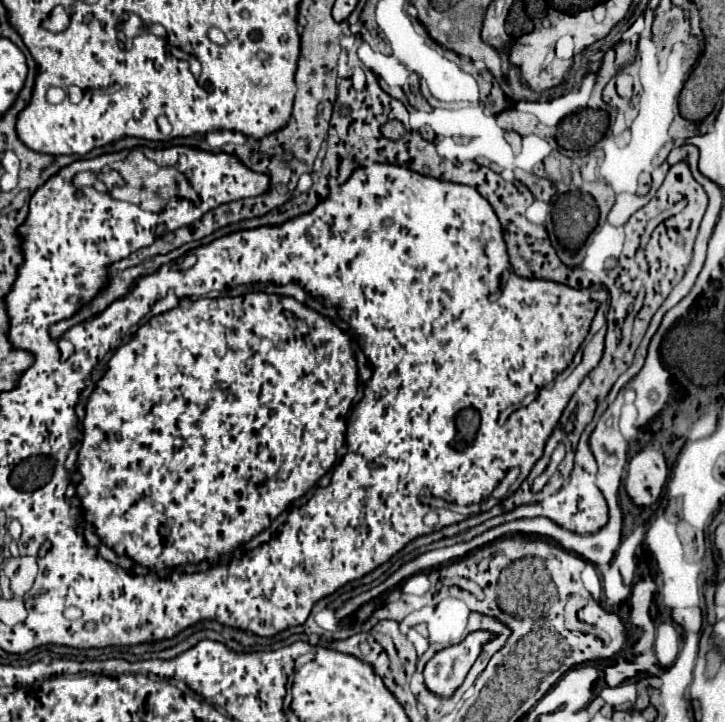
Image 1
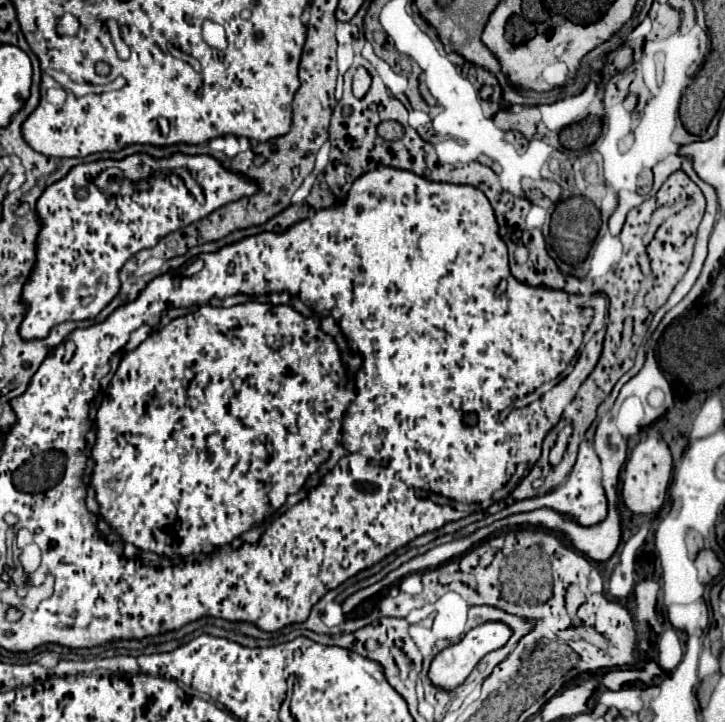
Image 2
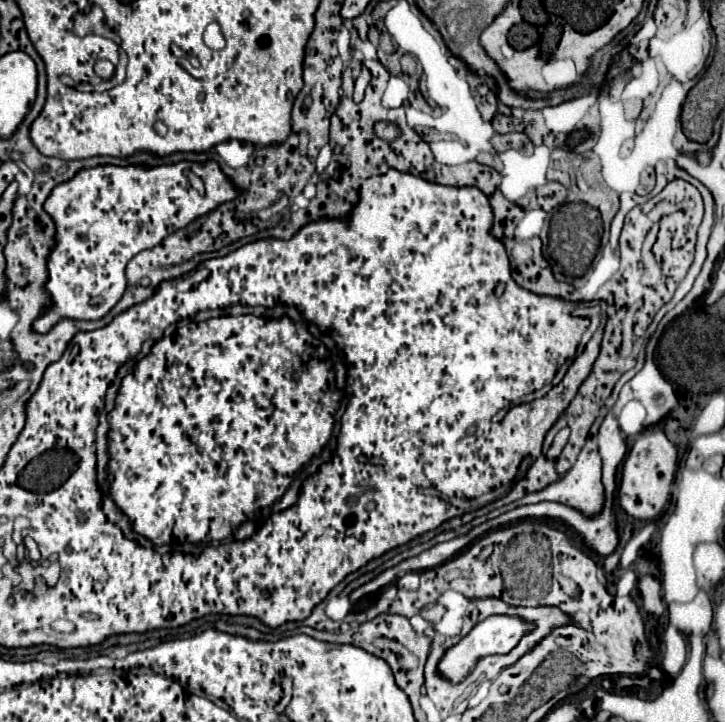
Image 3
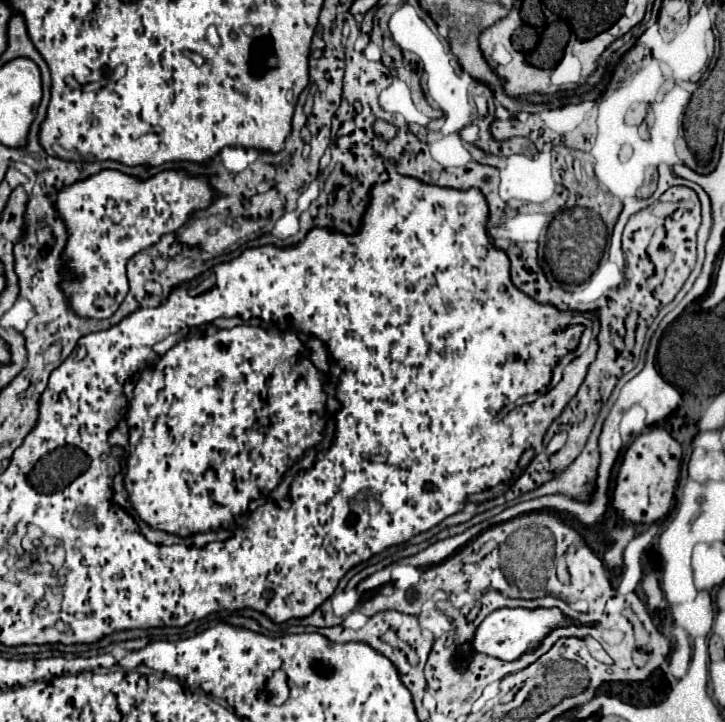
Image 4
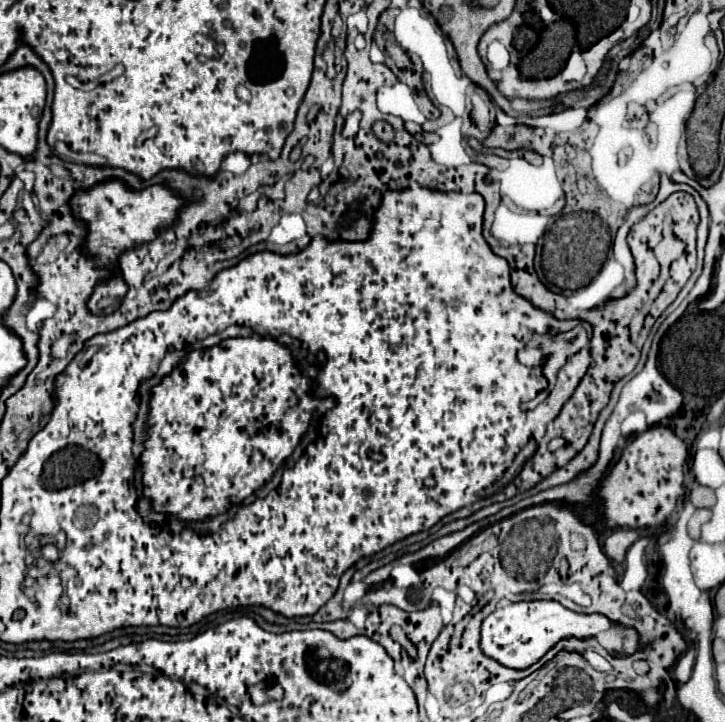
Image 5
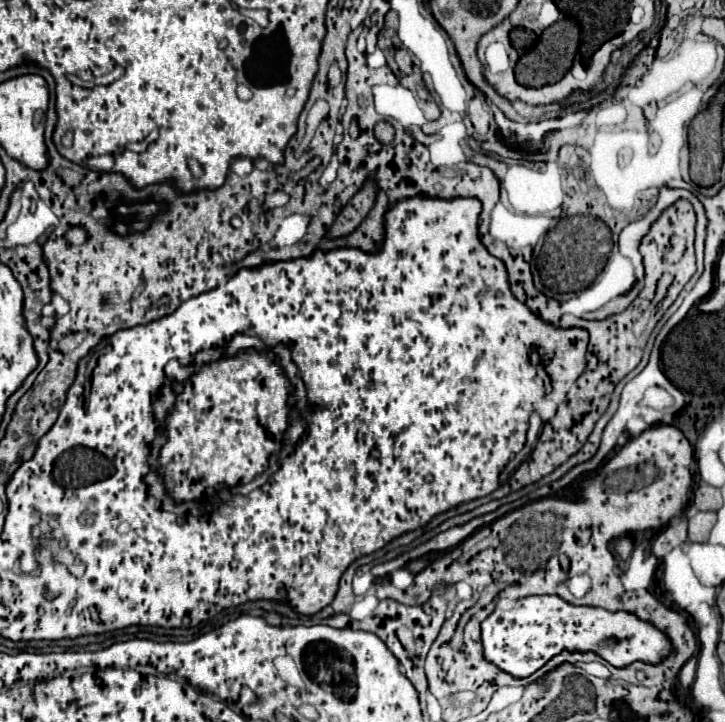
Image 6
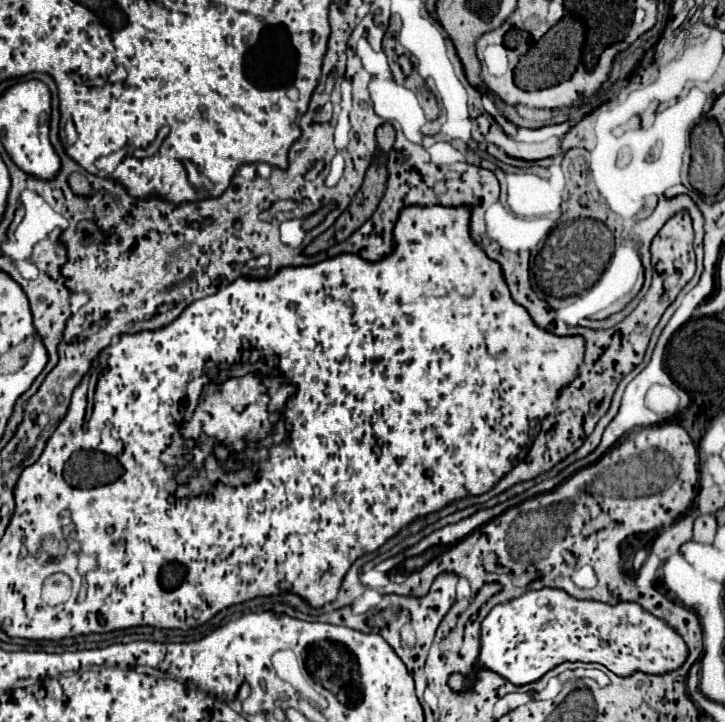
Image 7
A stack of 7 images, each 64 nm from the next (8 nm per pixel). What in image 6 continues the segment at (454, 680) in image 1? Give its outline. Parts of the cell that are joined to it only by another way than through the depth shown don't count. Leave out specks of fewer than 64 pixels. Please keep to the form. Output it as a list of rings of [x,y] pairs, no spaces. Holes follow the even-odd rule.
[[[528,596],[520,598],[510,610],[496,608],[482,622],[482,644],[486,660],[518,678],[530,676],[564,648],[594,650],[606,662],[618,668],[628,666],[634,660],[656,664],[672,650],[668,636],[664,636],[652,624],[640,622],[632,614],[612,614],[604,608],[572,606],[558,596]],[[602,640],[612,640],[614,644],[602,646]]]

